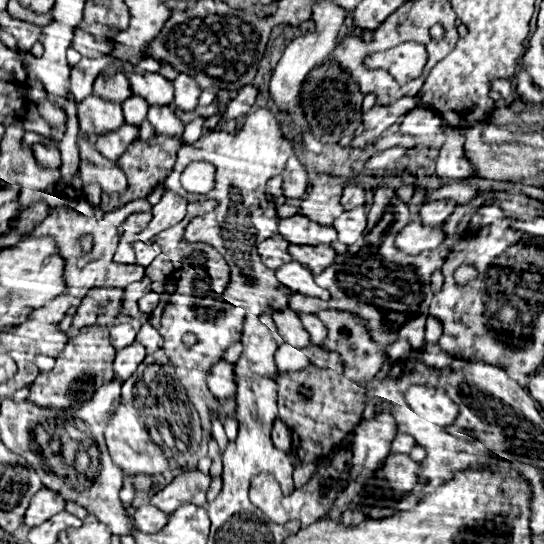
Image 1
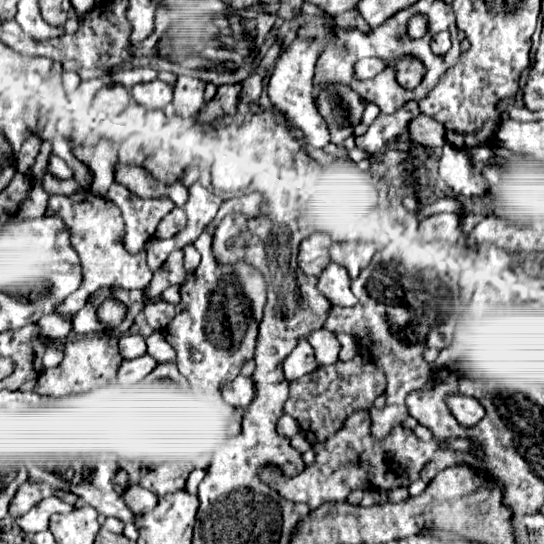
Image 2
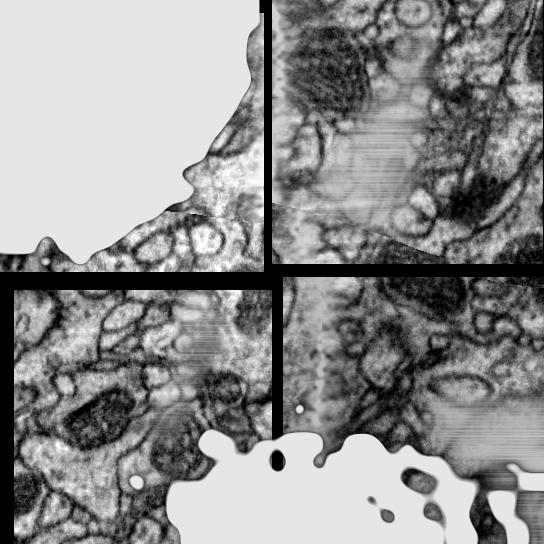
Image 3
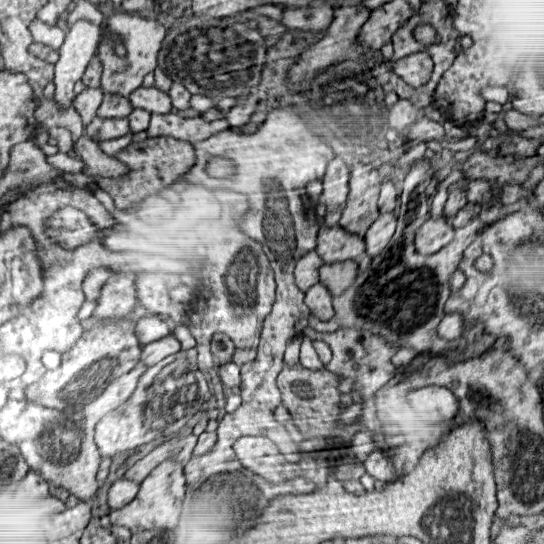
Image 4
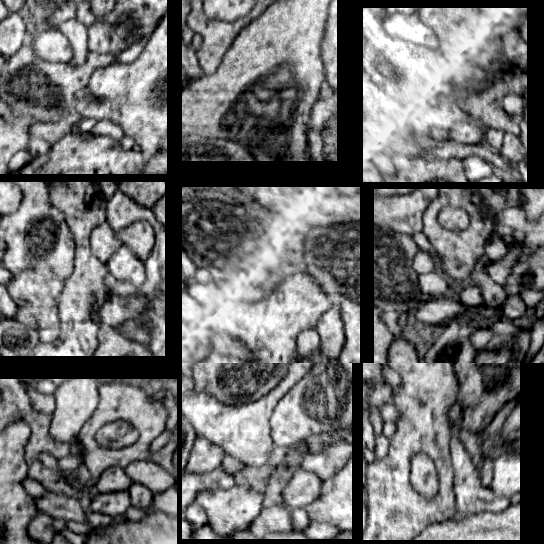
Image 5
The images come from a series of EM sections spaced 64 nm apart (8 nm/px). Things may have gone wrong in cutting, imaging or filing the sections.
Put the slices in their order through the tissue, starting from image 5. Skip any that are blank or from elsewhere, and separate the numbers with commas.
5, 3, 4, 1, 2

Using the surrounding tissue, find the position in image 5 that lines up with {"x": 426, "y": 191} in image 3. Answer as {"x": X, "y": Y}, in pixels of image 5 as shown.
{"x": 78, "y": 17}

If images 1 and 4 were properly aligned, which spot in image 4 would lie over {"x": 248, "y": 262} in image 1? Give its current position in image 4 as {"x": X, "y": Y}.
{"x": 287, "y": 281}

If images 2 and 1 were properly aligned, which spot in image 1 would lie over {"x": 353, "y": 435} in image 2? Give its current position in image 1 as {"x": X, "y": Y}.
{"x": 340, "y": 453}

